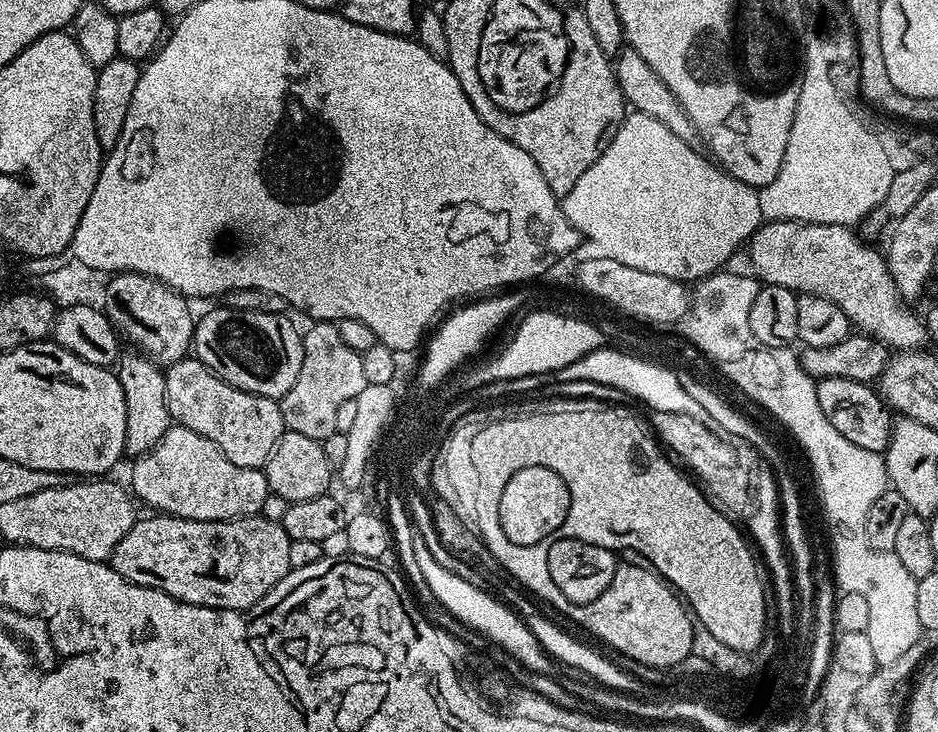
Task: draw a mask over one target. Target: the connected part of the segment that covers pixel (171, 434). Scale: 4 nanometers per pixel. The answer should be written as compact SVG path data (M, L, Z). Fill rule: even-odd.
M173 426L158 442L156 448L151 448L144 455L135 457L132 468L132 488L135 499L141 505L149 504L149 509L160 514L181 516L187 520L237 520L243 516L259 516L262 502L268 497L268 483L263 471L259 468L234 466L222 450L210 438L202 438L202 434L194 434L194 430Z

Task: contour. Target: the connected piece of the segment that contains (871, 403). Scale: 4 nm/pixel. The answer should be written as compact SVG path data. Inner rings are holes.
M822 378L816 381L816 393L822 414L826 414L830 426L834 426L842 438L854 442L854 446L862 446L862 450L874 450L881 454L888 451L894 413L872 384L850 382L850 378Z

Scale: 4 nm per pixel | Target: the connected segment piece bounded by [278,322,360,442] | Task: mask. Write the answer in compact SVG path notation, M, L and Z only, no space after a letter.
M312 322L309 325L302 332L302 370L298 370L294 386L290 386L288 393L280 397L278 403L287 431L306 434L306 438L323 442L337 431L338 410L342 405L336 406L336 384L344 384L344 372L348 372L348 366L358 366L360 353L350 350L350 346L342 342L342 334L338 334L335 323Z

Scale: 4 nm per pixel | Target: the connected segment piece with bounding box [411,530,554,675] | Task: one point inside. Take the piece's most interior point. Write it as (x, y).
(489, 616)

